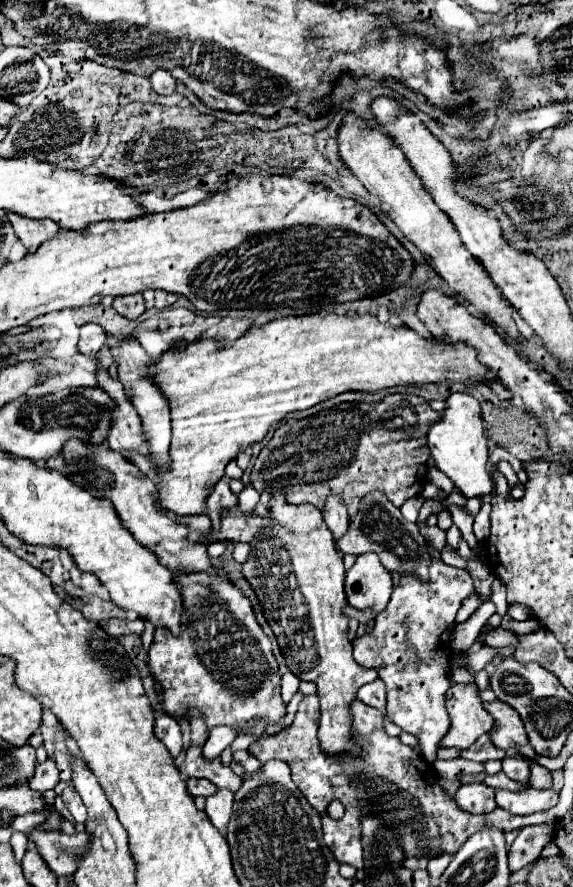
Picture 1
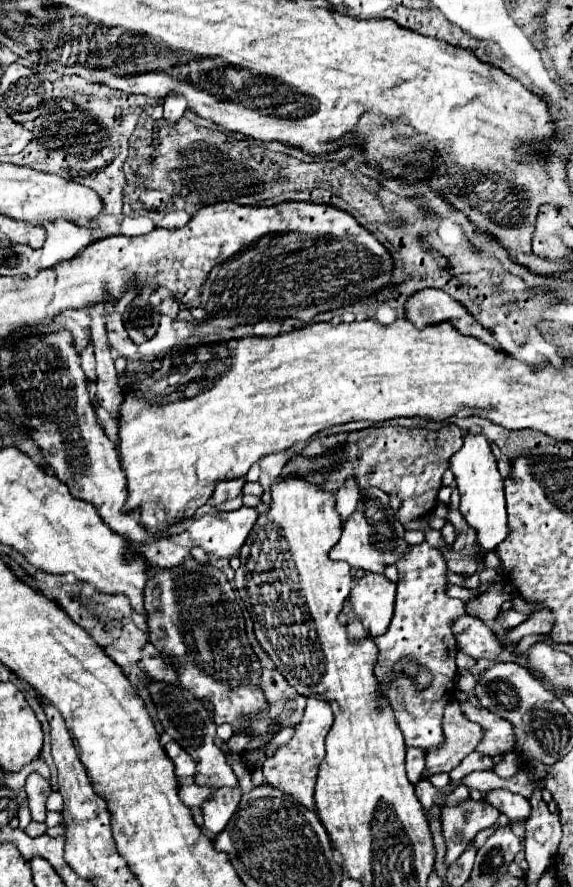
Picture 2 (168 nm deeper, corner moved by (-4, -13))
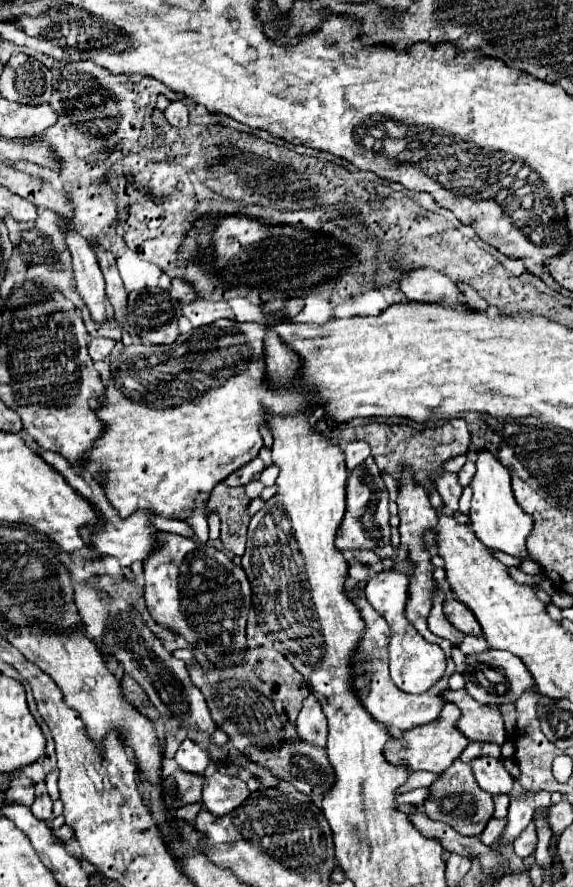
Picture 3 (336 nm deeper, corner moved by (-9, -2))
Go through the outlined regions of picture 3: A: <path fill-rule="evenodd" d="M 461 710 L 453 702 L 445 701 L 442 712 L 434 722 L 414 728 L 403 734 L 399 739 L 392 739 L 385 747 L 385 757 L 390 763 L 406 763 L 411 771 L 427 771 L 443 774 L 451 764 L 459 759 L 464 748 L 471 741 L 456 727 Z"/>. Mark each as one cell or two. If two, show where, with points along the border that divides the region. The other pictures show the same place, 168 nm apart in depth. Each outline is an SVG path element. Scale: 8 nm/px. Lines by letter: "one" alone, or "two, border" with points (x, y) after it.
A: one

